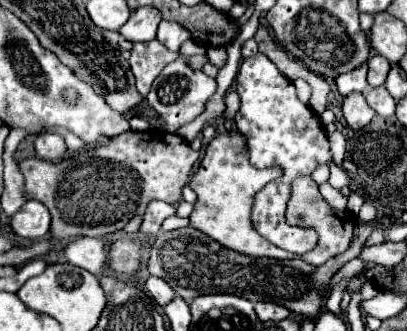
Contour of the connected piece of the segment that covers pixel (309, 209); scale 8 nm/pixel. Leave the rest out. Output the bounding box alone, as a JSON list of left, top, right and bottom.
[289,177,355,265]

